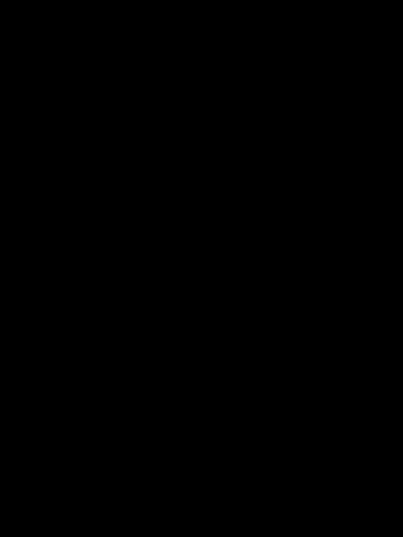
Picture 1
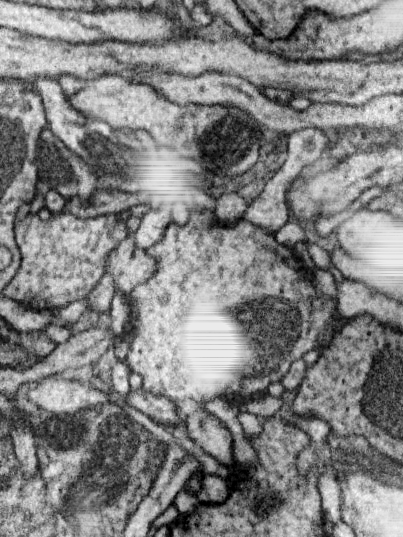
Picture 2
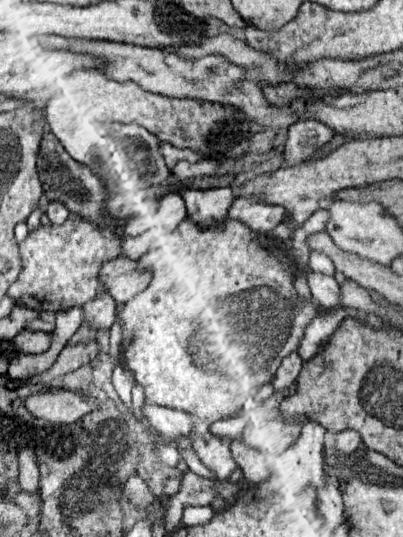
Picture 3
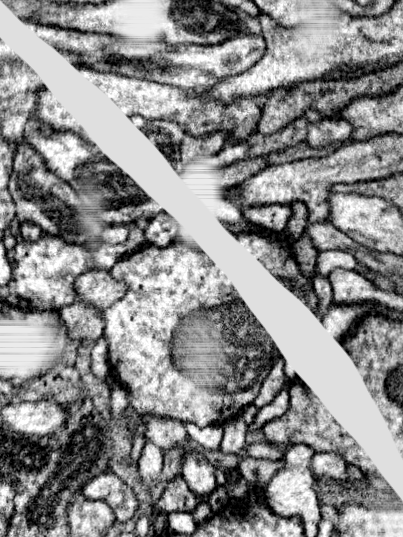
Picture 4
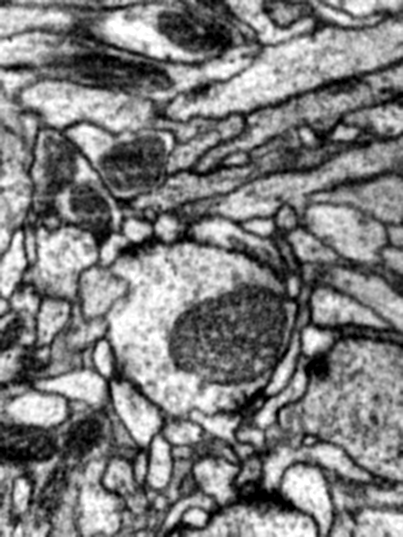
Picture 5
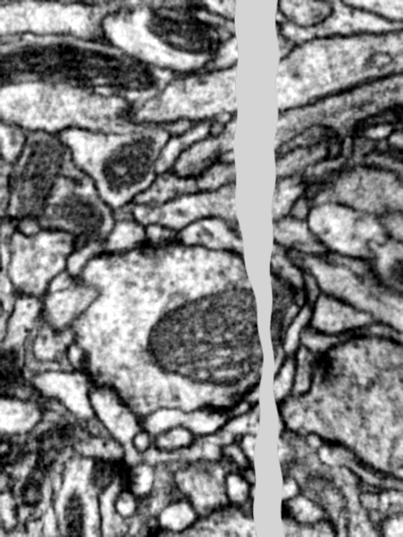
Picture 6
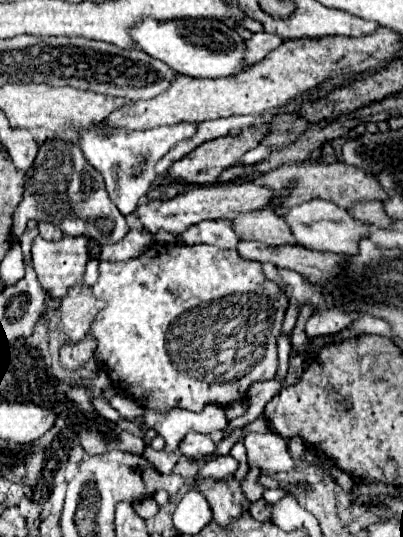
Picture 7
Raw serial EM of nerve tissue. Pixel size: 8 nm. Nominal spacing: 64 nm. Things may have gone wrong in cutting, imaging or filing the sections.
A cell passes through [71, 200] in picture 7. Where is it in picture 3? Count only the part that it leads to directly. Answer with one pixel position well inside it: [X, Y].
[65, 182]

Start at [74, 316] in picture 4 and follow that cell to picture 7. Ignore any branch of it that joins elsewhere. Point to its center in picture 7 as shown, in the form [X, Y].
[73, 356]

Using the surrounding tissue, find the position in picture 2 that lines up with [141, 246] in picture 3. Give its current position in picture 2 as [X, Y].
[136, 241]

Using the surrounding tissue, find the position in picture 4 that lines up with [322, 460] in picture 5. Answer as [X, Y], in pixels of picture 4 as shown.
[308, 472]

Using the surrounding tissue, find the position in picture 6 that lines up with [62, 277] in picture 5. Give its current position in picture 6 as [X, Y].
[36, 277]

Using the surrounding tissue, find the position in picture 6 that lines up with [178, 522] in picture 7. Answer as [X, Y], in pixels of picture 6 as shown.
[160, 522]

